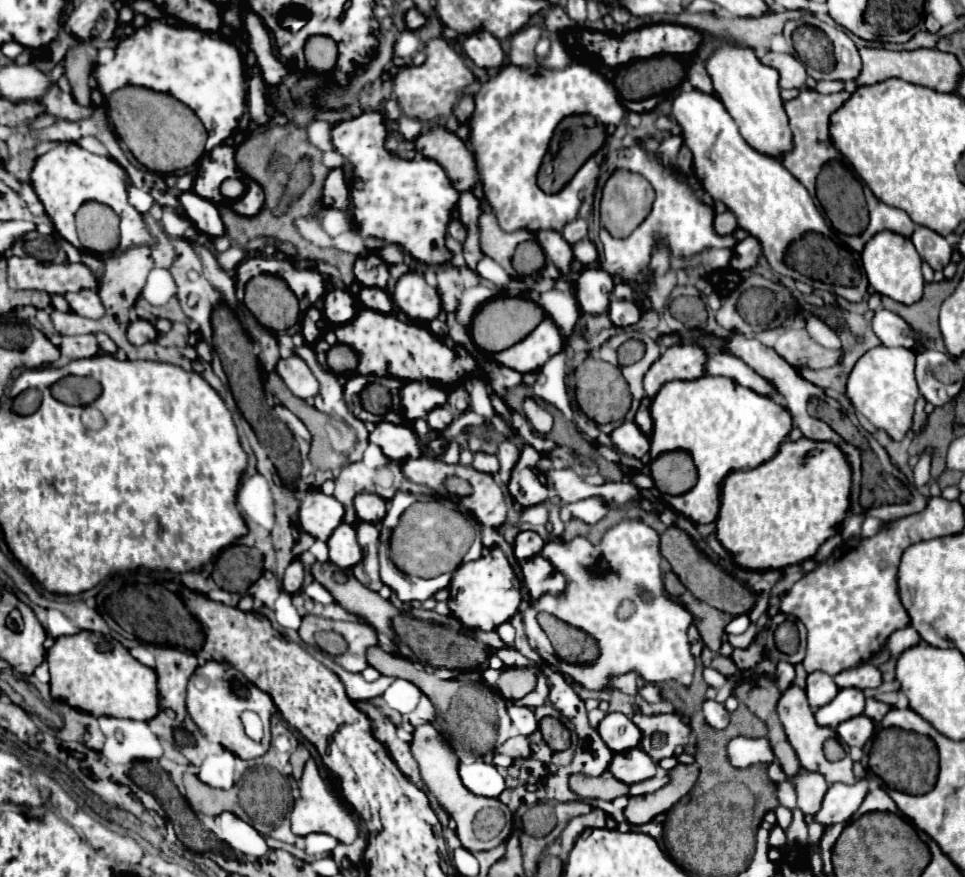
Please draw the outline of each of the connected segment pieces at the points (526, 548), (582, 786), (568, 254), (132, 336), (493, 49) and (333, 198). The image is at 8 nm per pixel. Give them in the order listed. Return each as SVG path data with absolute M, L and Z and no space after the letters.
M522 531L516 537L516 543L514 543L514 555L520 561L526 561L526 559L538 555L542 547L544 547L544 539L538 533L534 533L534 531Z
M604 771L600 777L588 777L588 775L570 775L568 781L570 789L584 797L584 799L604 799L604 801L612 801L620 795L626 795L628 785L624 785L622 781L616 781L616 777L612 777L610 771Z
M546 229L546 231L536 231L536 239L544 253L556 263L556 267L562 271L562 275L570 273L570 259L572 259L572 247L564 237L560 237L558 231Z
M138 319L136 323L130 323L128 327L128 341L132 345L144 345L148 341L154 341L156 337L158 337L158 331L150 321Z
M478 31L476 35L466 37L464 51L478 67L484 69L500 69L500 65L504 63L504 51L498 39L488 31Z
M332 169L322 187L322 197L324 197L326 205L340 209L340 211L348 209L348 205L350 205L348 191L350 191L350 185L348 185L344 169Z

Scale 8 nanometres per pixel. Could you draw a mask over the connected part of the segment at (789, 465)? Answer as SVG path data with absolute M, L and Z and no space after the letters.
M806 437L798 441L784 441L778 453L748 471L734 471L722 481L720 513L716 519L716 535L722 547L730 553L734 563L748 571L784 569L788 565L812 559L818 547L830 539L848 511L848 493L852 487L852 471L844 453L832 443L818 443Z

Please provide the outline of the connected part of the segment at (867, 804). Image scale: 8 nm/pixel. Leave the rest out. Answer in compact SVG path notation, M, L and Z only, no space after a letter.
M872 789L866 799L862 801L858 813L854 817L861 817L865 813L870 813L870 811L889 811L891 813L896 813L898 807L896 803L888 797L888 793L884 789Z

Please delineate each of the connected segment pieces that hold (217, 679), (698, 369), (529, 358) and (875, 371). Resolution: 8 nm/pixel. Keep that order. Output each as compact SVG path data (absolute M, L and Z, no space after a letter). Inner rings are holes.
M206 661L206 665L200 665L190 681L188 681L188 695L186 695L186 709L188 709L188 715L190 719L198 725L198 729L202 731L204 737L208 737L212 743L220 743L222 747L226 747L228 751L232 751L236 757L240 759L254 759L254 757L260 757L268 751L268 747L271 745L271 717L276 713L277 708L272 701L272 697L264 691L260 691L258 687L250 685L244 675L240 671L236 671L234 667L226 665L226 663L218 663L218 661ZM230 677L238 679L238 681L232 681L230 685ZM230 691L236 693L232 693ZM246 697L246 699L244 699ZM242 711L254 711L260 715L262 723L264 723L264 737L262 741L252 741L246 737L244 733L244 727L242 727L242 721L240 721L240 715Z
M674 345L668 347L662 357L648 369L644 377L644 389L648 397L654 397L664 383L674 379L698 379L704 375L706 351L698 345Z
M544 319L528 337L504 351L494 353L494 359L518 373L532 373L538 371L552 355L560 353L560 347L562 335L550 319Z
M878 345L864 353L846 381L846 397L858 413L862 413L876 429L888 433L894 441L902 441L912 427L914 405L920 397L916 377L914 377L916 355L912 349L904 347L884 347Z

